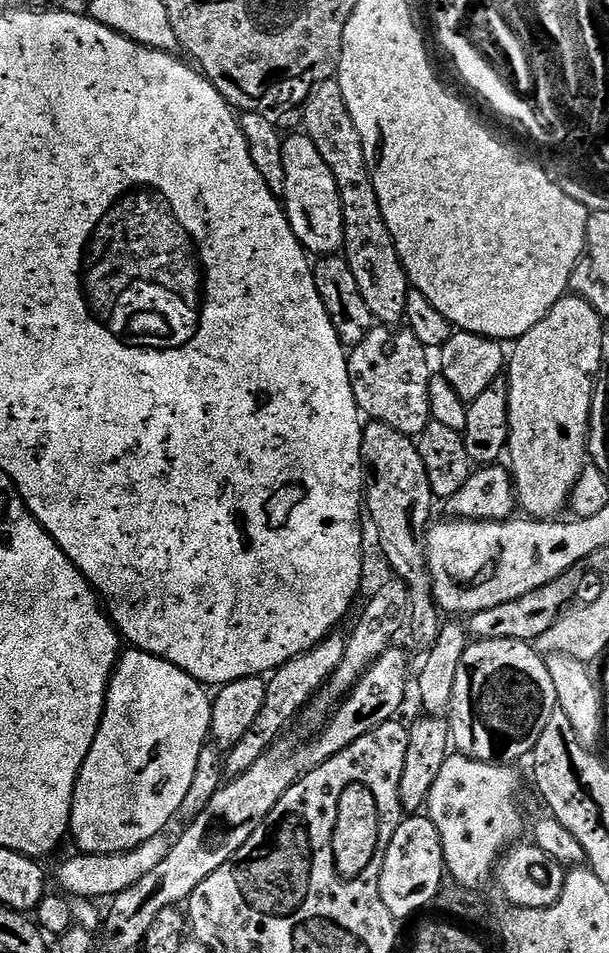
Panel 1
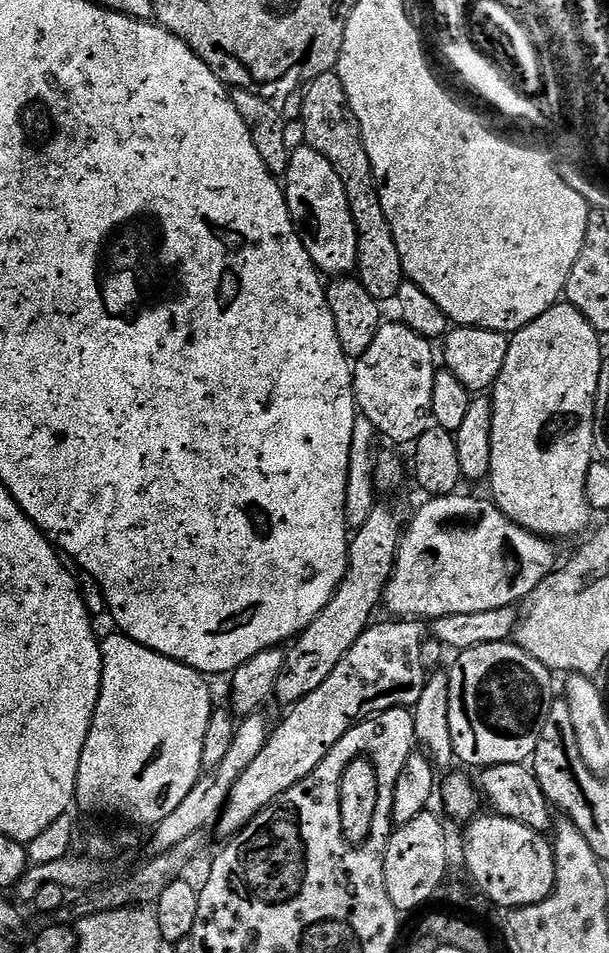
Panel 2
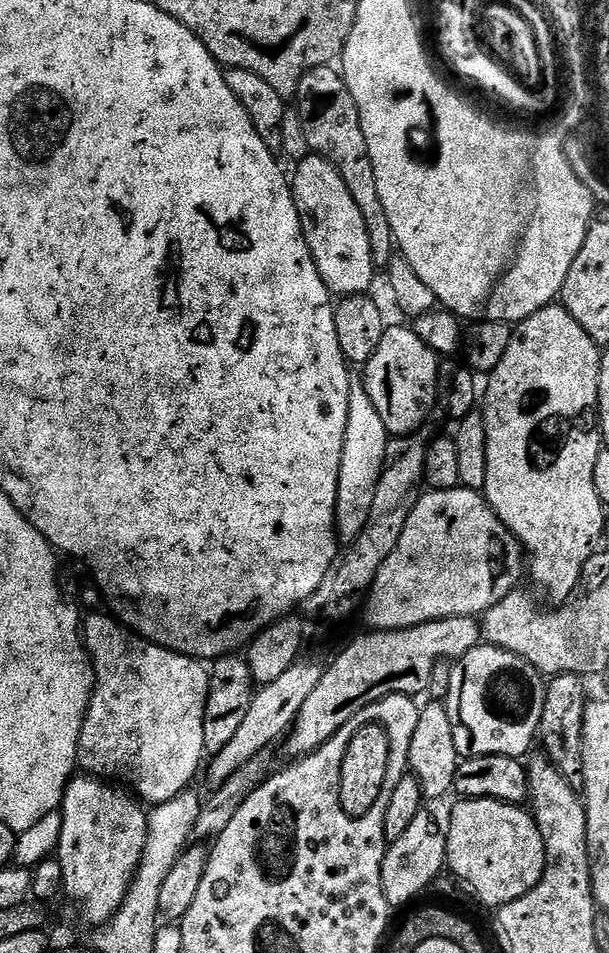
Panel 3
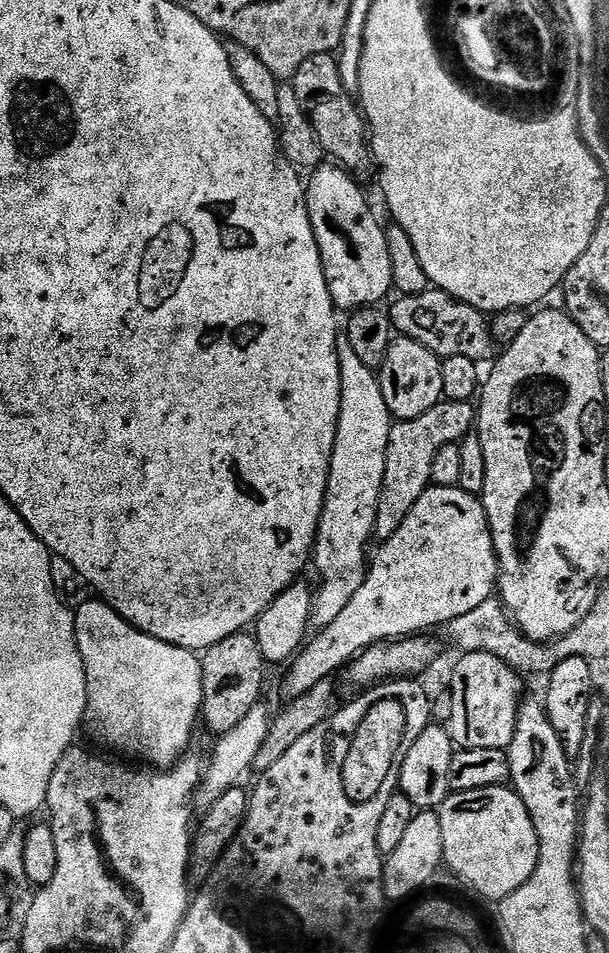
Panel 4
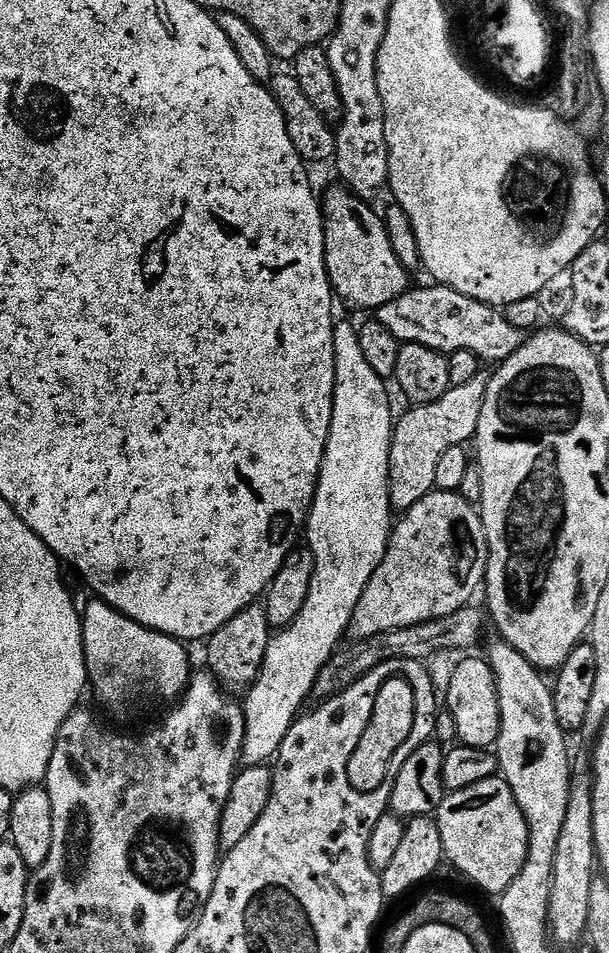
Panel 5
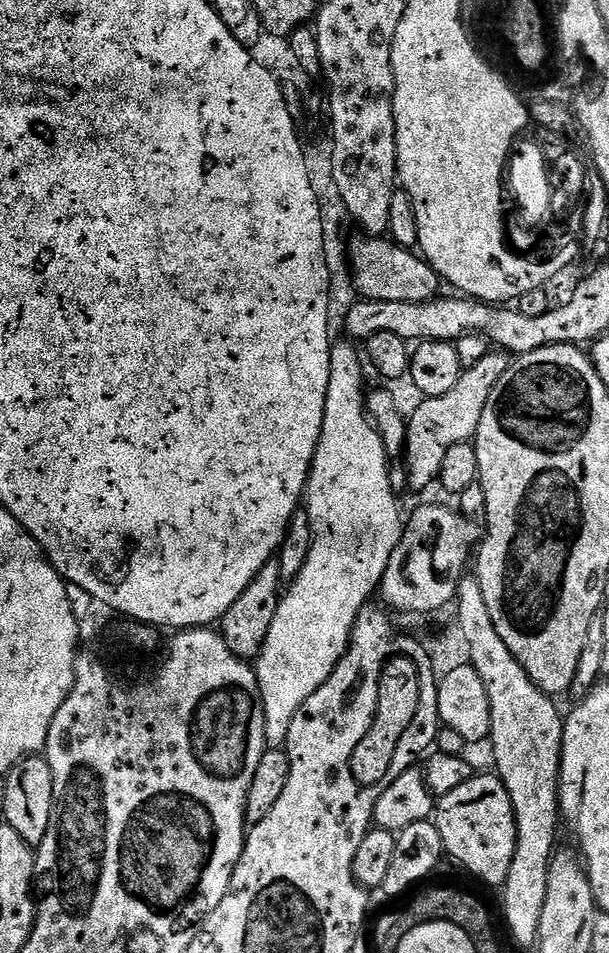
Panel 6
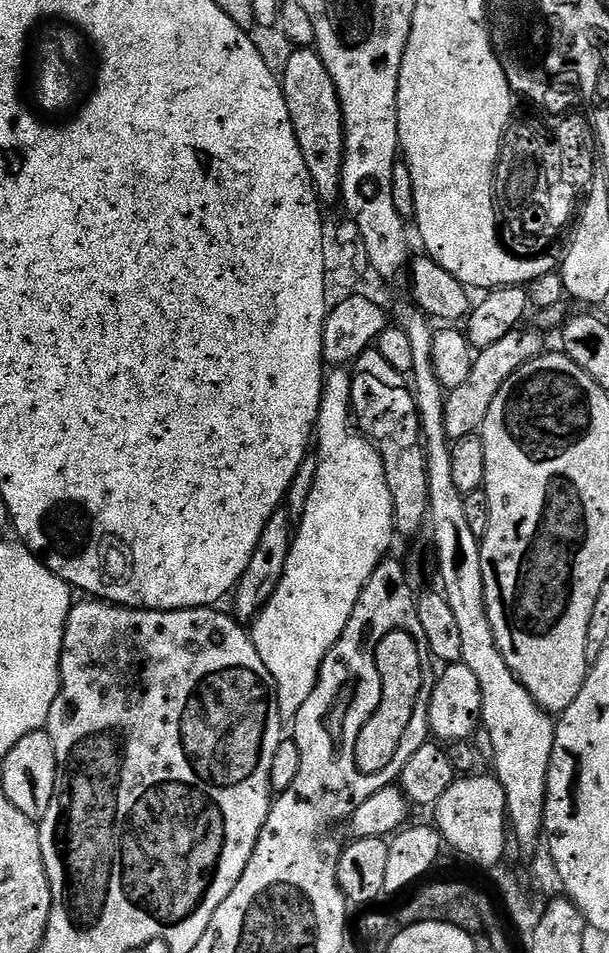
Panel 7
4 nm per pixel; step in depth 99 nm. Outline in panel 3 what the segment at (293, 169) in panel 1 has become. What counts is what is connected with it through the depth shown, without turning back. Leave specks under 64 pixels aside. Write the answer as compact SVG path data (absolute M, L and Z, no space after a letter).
M315 154L305 155L305 160L301 162L296 168L296 173L291 173L290 183L292 185L292 197L296 203L296 209L300 215L300 221L302 222L302 230L304 231L304 237L306 238L306 246L310 246L310 254L314 258L314 262L318 266L318 274L322 274L322 282L326 282L329 292L333 297L343 298L345 296L362 296L369 291L368 287L372 284L372 279L378 275L378 269L374 262L374 254L370 250L370 234L366 234L366 218L362 218L362 210L358 210L358 202L354 202L353 196L350 194L350 190L346 190L346 182L342 182L342 174L338 174L336 169L329 160L317 156Z

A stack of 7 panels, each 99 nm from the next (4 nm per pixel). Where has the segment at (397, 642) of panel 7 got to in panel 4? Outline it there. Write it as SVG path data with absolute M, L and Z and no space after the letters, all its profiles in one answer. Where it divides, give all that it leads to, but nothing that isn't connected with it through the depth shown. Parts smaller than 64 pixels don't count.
M397 693L378 699L374 708L370 710L370 716L362 724L346 762L344 786L350 798L375 800L380 795L380 788L384 786L385 781L388 781L389 773L392 773L396 764L402 764L398 752L404 746L406 730L408 730L408 712L404 699Z

